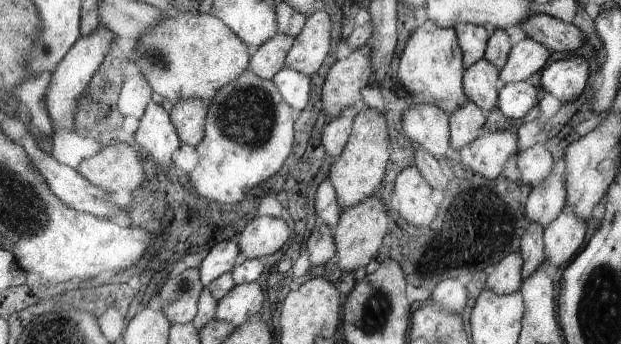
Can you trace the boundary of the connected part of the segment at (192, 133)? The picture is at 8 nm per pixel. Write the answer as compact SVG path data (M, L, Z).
M181 99L171 111L171 119L179 129L185 145L199 147L207 133L207 117L211 109L203 99Z

